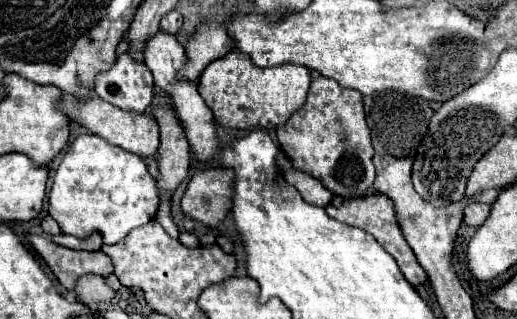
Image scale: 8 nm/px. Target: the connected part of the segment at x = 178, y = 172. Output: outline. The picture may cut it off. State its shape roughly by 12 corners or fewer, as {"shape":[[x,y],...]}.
{"shape":[[154,102],[160,124],[158,196],[188,176],[190,144],[172,110]]}

